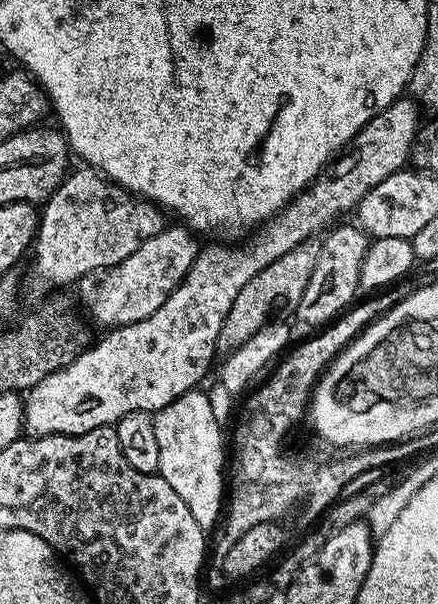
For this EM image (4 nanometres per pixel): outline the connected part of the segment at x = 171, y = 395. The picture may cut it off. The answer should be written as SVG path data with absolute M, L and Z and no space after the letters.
M401 97L378 113L356 134L350 149L345 150L335 161L324 168L319 179L315 179L305 191L297 195L284 206L277 215L265 222L241 247L208 247L199 252L195 265L186 273L186 277L168 294L168 299L150 317L125 327L109 330L105 339L100 339L80 352L74 361L70 361L62 369L42 377L38 385L34 385L23 396L24 431L29 436L41 435L81 435L90 433L99 427L115 425L126 413L135 411L162 410L173 403L178 397L193 390L204 379L204 374L212 365L212 358L218 355L216 342L218 333L222 333L222 325L226 321L226 313L230 313L230 305L234 305L234 297L238 297L242 285L250 281L262 269L266 269L282 253L290 253L294 245L309 242L318 231L331 228L339 215L355 212L356 206L378 185L378 181L386 181L395 171L401 170L404 163L414 151L416 133L422 126L421 108L415 99Z

